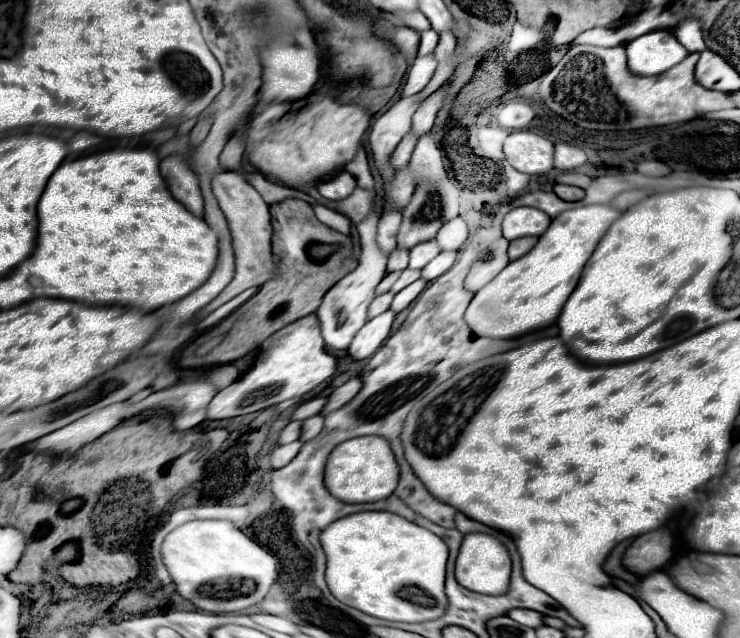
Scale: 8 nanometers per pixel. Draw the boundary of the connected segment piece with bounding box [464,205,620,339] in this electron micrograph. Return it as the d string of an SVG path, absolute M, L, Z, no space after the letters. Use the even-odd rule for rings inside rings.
M586 205L570 209L552 219L534 249L522 259L510 261L486 287L482 287L466 309L466 323L478 337L510 339L528 331L548 327L560 315L566 299L574 291L582 267L590 259L602 235L620 217L610 205ZM560 291L560 293L550 293Z

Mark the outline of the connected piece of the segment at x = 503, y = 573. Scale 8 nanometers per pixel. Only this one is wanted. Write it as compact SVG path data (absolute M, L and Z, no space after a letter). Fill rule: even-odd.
M468 533L462 541L458 559L456 559L456 581L476 593L484 595L502 595L510 585L510 555L508 549L492 535L484 533Z

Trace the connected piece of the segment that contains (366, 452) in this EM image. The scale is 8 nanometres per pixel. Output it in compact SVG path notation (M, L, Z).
M354 437L334 447L326 461L324 485L332 497L344 503L370 503L390 497L398 485L398 465L388 441L382 437Z

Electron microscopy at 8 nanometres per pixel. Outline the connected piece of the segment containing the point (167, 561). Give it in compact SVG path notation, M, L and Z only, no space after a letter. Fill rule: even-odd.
M188 521L176 527L162 543L162 561L176 591L196 609L210 613L236 613L260 603L282 571L274 553L256 545L230 521ZM250 581L252 589L246 591L244 583Z

